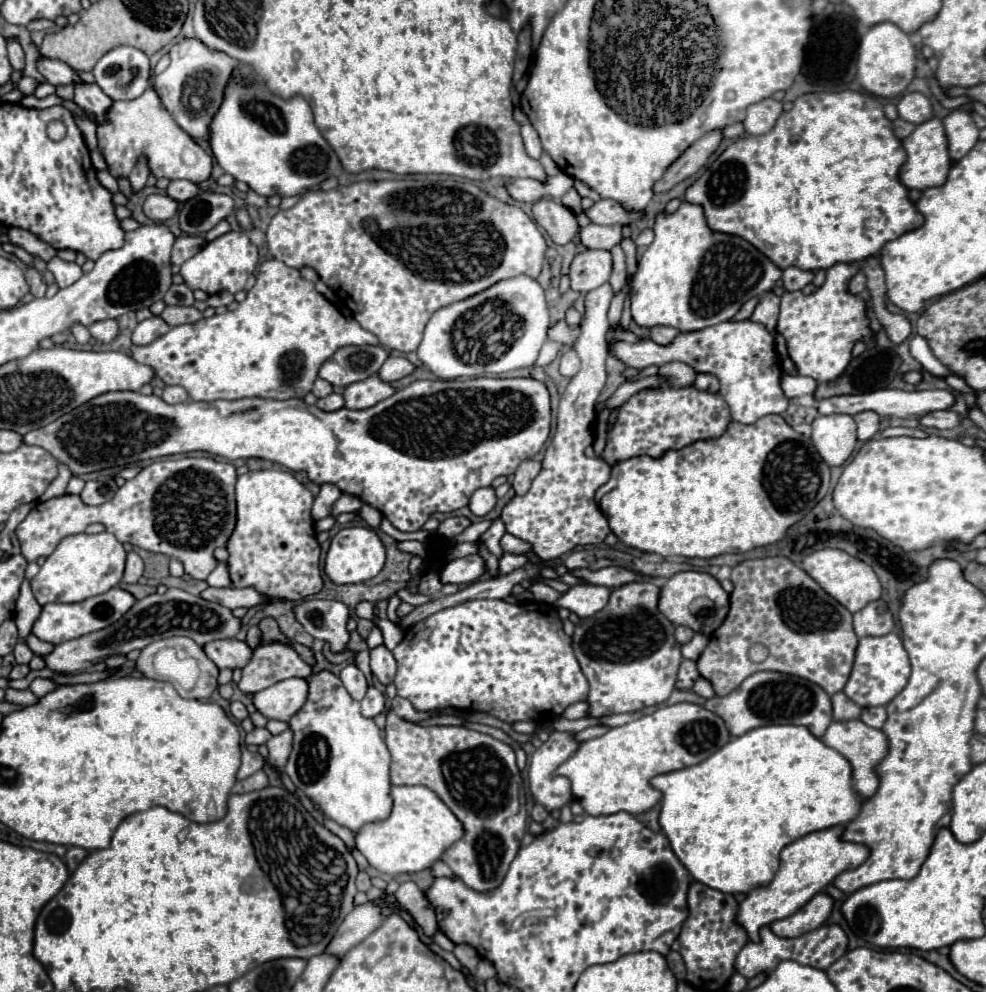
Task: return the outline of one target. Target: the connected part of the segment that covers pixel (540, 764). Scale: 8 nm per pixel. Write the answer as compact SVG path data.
M550 733L548 741L534 751L530 759L530 791L536 803L544 805L548 811L560 809L562 805L572 801L570 781L566 777L552 777L556 767L566 761L578 743L572 733Z

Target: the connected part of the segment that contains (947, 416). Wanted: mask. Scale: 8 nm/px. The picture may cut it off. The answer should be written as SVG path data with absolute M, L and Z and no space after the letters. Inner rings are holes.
M934 411L926 417L920 417L920 425L924 427L936 427L936 429L952 429L960 423L960 417L954 411Z

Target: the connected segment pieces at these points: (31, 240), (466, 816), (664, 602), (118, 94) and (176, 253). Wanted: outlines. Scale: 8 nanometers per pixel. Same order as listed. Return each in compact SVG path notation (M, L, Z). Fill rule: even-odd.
M12 227L12 229L8 231L8 239L10 239L12 245L18 245L18 247L26 249L32 257L40 257L40 259L46 261L46 263L56 257L56 251L54 251L48 243L44 243L44 241L40 241L36 235L32 235L30 231Z
M394 711L386 715L386 747L392 755L390 779L392 785L424 785L432 789L448 809L462 821L464 835L442 853L442 861L472 889L490 891L496 889L514 855L520 849L520 841L526 831L526 807L522 801L522 777L516 767L514 749L490 735L466 729L466 727L432 727L416 725L400 719Z
M686 571L686 573L676 573L672 575L664 587L660 589L660 599L658 599L658 609L664 617L668 617L674 625L686 625L694 631L704 631L706 635L714 633L722 621L726 619L726 613L728 613L728 593L720 587L720 583L708 575L708 573L698 573L698 571ZM696 599L708 599L714 603L714 613L706 613L706 615L698 615L692 611L692 603Z
M116 47L96 63L92 73L110 99L134 99L148 89L150 59L136 47Z
M190 235L178 237L174 243L174 249L172 249L172 263L182 265L190 257L194 257L204 245L206 245L204 237L190 237Z

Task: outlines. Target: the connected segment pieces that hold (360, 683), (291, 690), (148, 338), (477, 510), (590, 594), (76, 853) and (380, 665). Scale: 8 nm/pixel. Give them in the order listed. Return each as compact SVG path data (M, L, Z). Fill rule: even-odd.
M352 663L346 665L342 669L342 673L340 673L340 679L342 679L346 691L352 695L352 699L362 701L362 697L366 695L368 685L366 685L366 679L364 679L364 675L362 675L360 669L356 665L352 665Z
M284 679L254 695L254 707L266 717L288 721L298 713L308 697L308 683L304 679Z
M150 317L142 323L138 323L138 327L132 333L132 343L136 345L148 345L154 339L166 335L170 331L170 327L166 325L166 321L162 317Z
M484 487L484 489L474 491L474 495L470 497L470 505L468 507L470 507L472 515L484 517L484 515L488 515L494 509L496 501L498 501L498 497L496 497L494 489L492 487Z
M580 583L580 585L570 587L570 591L564 593L556 601L556 607L566 607L572 613L576 613L578 617L586 619L586 617L592 617L594 613L602 611L606 607L608 597L610 597L610 589L608 587Z
M68 847L68 853L66 853L66 857L64 857L64 863L66 863L66 867L68 867L68 871L72 873L78 865L80 865L80 861L86 857L86 851L82 849L82 847Z
M380 645L380 647L376 647L376 649L370 651L370 667L372 667L372 673L376 675L376 679L382 685L394 683L396 661L394 661L392 653L384 645Z

